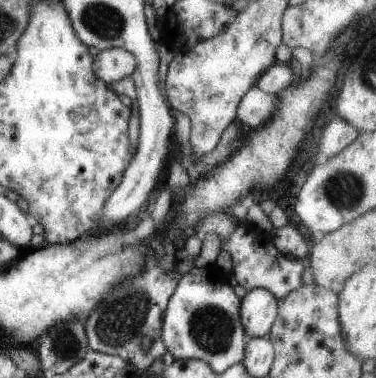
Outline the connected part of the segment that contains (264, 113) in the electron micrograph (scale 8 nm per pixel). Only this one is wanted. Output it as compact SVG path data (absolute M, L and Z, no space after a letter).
M254 85L240 100L236 120L246 129L257 128L272 117L276 102L275 95L267 94Z

